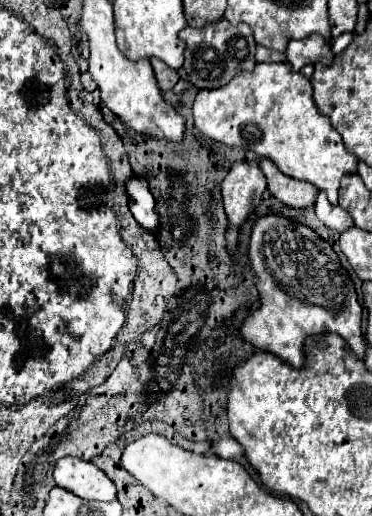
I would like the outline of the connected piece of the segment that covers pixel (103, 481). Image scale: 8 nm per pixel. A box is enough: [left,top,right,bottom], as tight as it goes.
[55,456,115,500]

